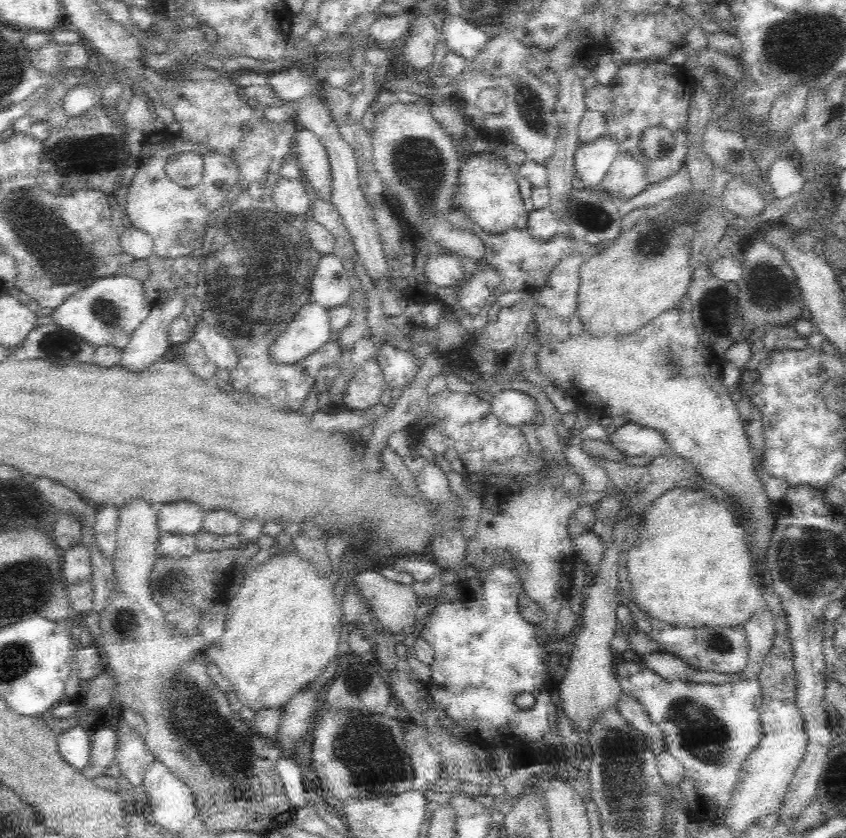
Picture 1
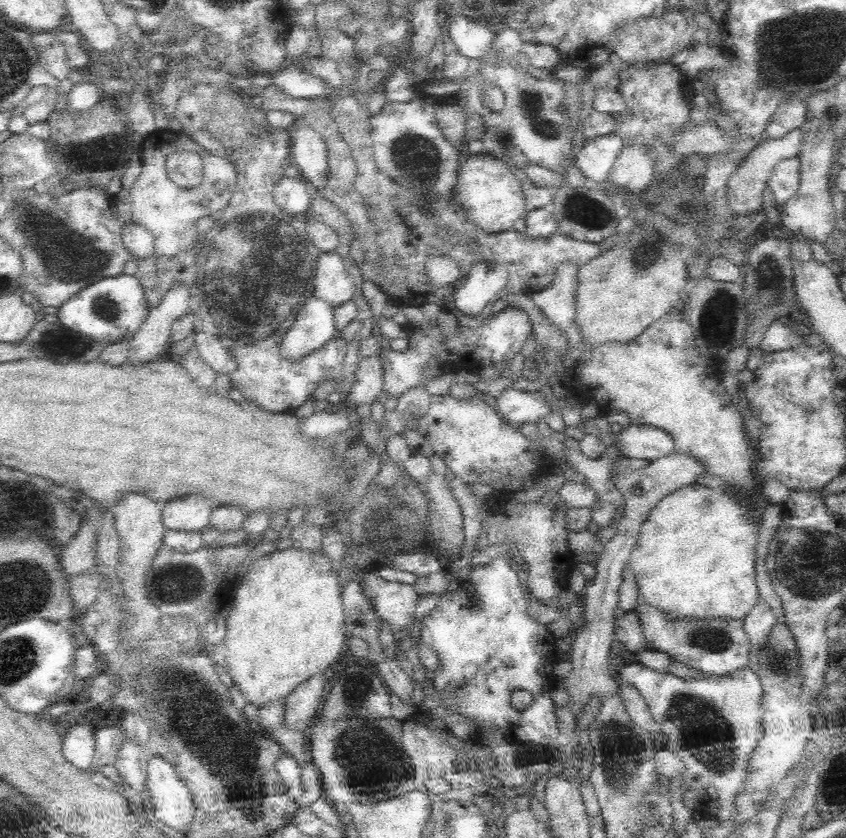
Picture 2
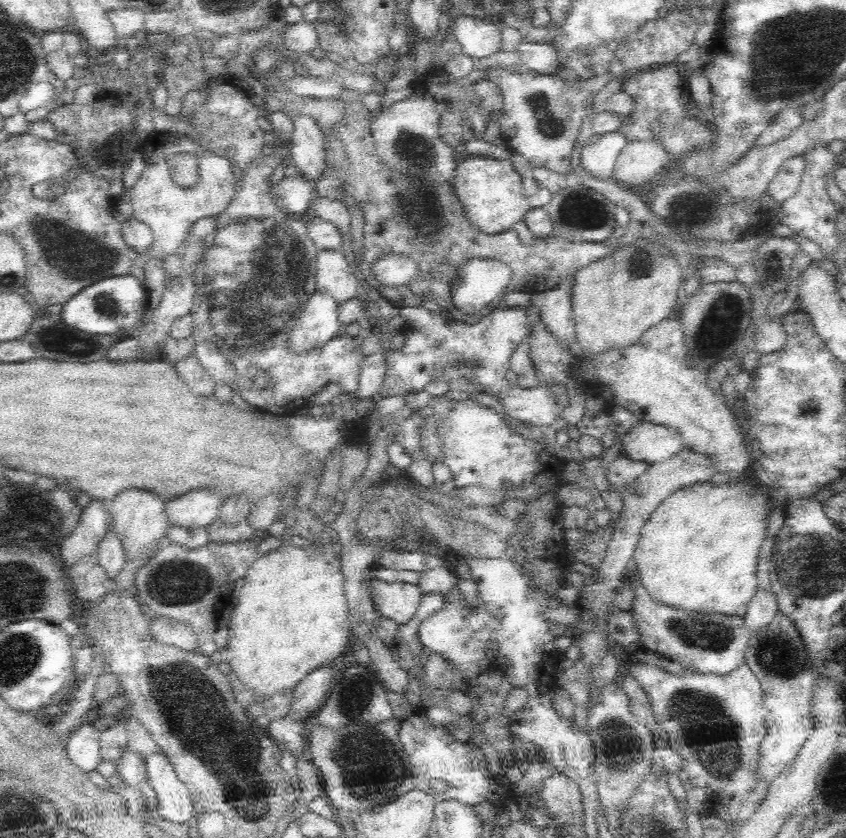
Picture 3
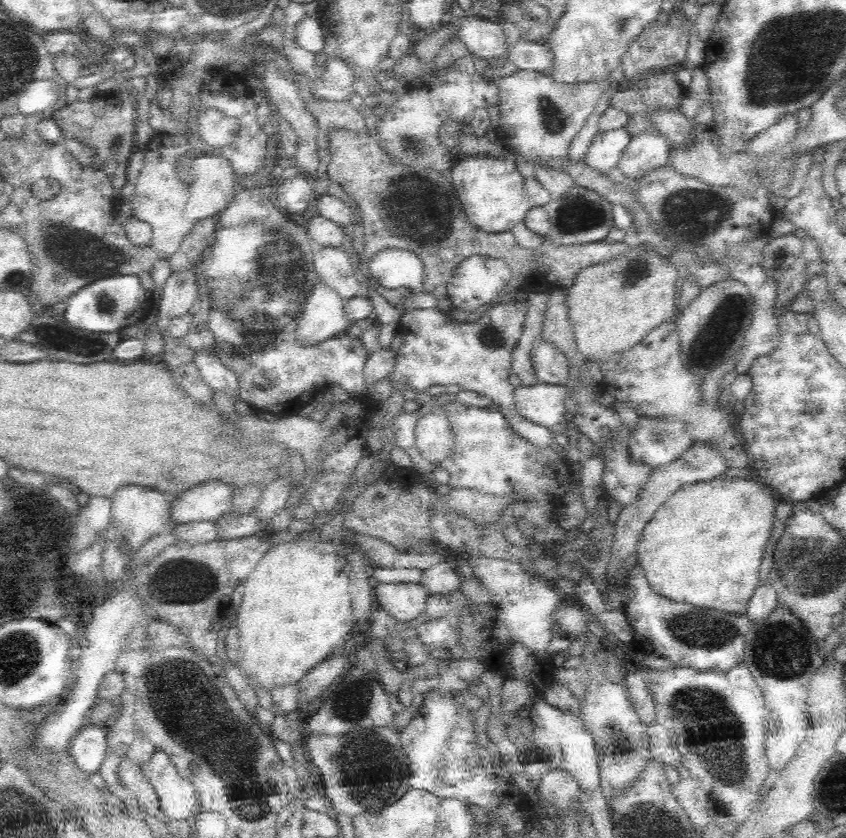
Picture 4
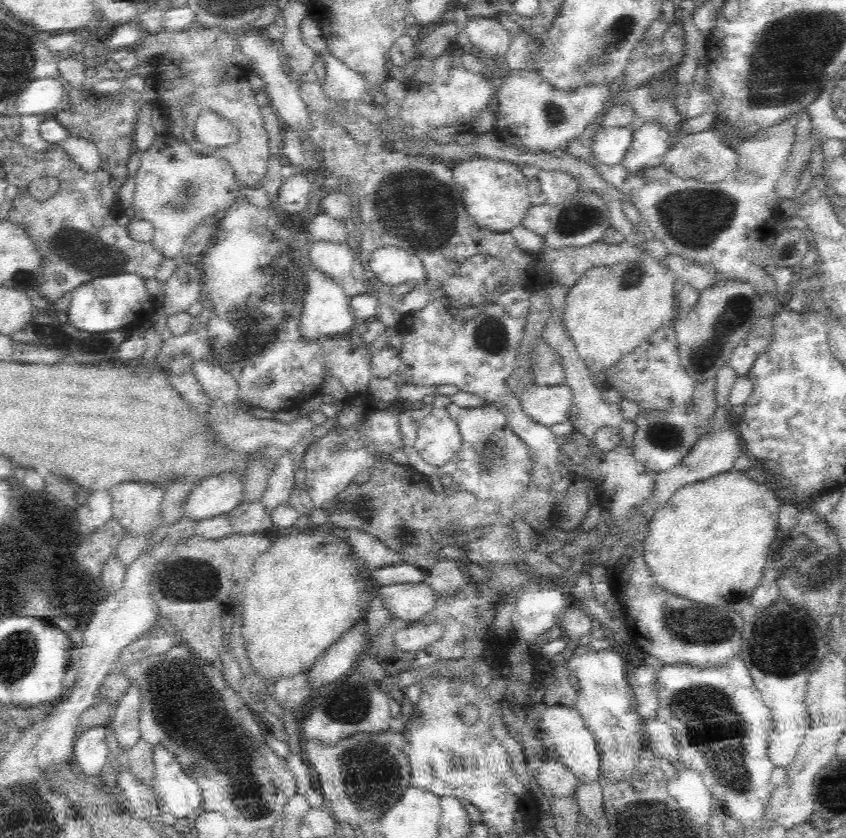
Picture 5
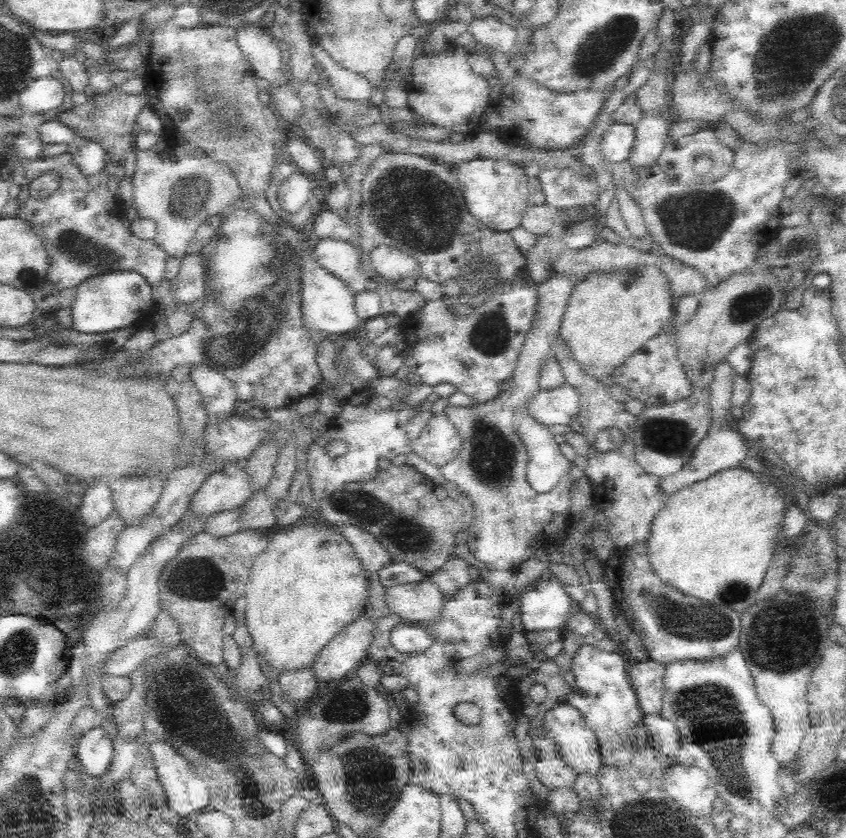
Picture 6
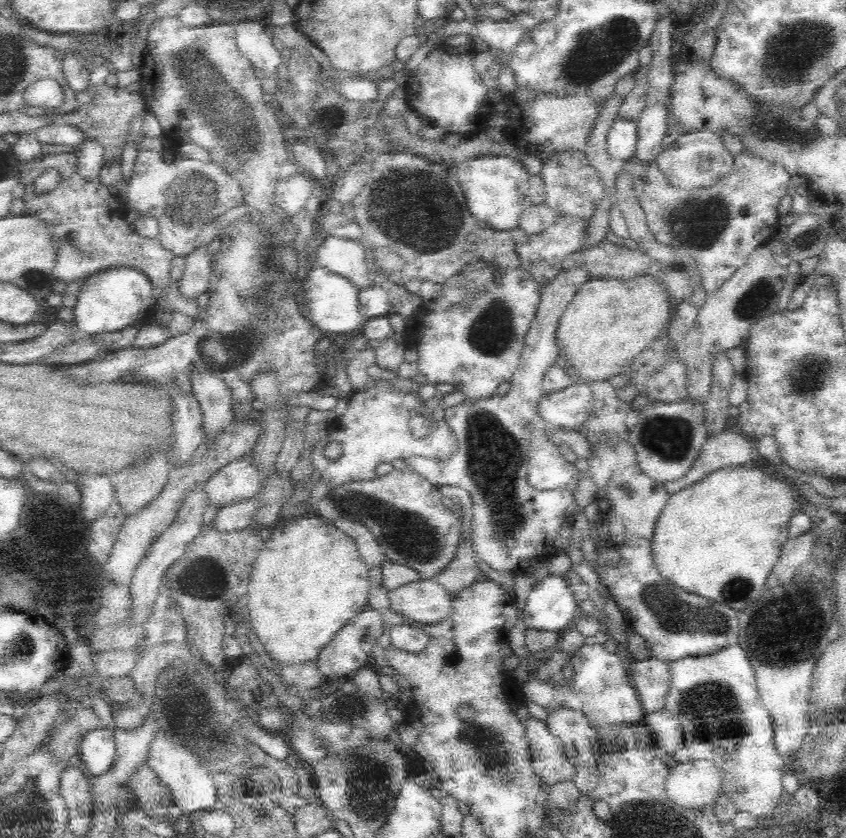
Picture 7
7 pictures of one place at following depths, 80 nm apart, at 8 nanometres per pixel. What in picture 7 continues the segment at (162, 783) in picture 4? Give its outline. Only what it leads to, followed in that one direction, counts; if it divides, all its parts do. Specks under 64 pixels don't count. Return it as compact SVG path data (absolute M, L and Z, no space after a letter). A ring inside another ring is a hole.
M164 731L156 733L148 748L146 762L163 784L170 789L173 804L178 806L184 814L217 807L216 785L214 785L212 775L202 765L200 757L182 741L176 740L176 737L170 737Z

